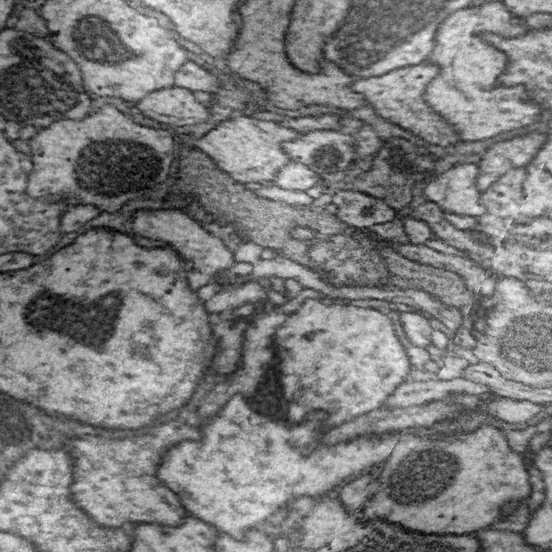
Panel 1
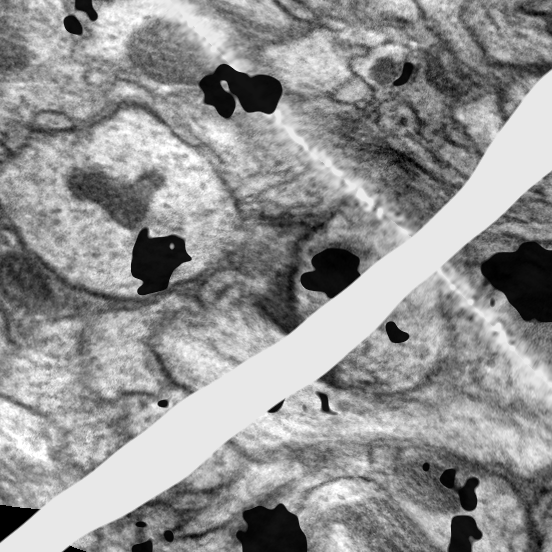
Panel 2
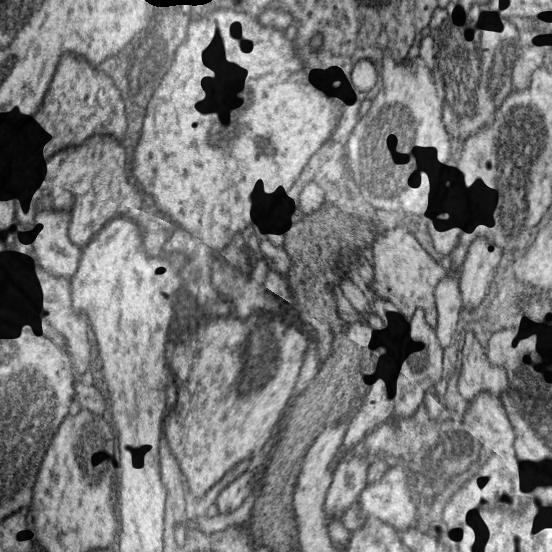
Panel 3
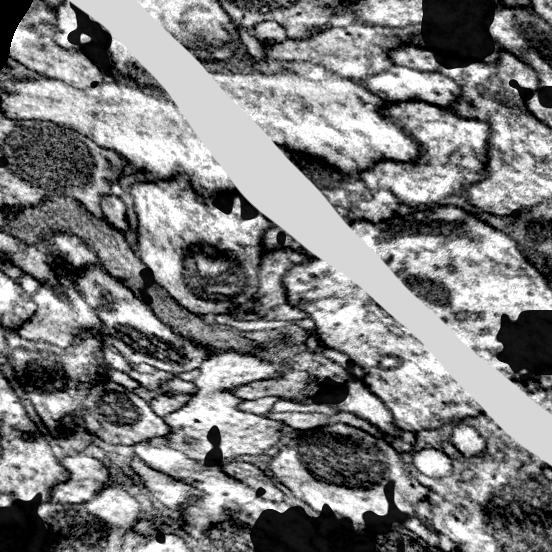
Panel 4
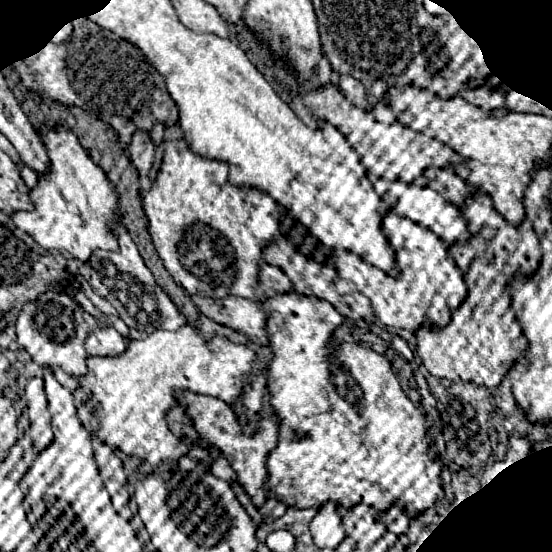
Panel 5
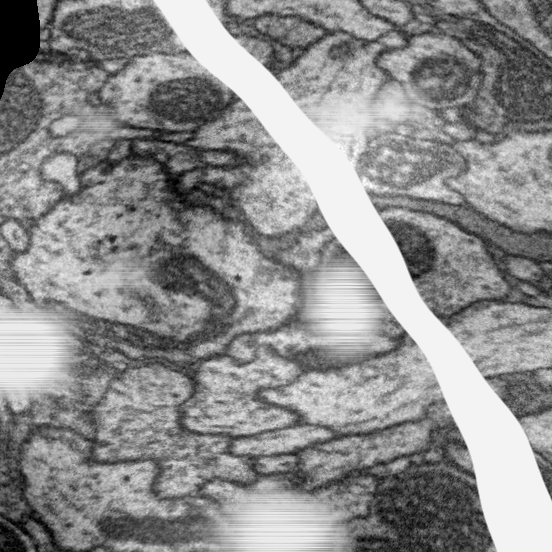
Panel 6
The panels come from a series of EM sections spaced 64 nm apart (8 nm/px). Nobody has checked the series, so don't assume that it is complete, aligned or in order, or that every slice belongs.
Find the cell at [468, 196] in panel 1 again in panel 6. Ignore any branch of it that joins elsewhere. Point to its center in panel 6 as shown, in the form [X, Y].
[516, 185]

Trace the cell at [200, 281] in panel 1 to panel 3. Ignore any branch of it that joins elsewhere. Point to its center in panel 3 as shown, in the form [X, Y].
[312, 199]

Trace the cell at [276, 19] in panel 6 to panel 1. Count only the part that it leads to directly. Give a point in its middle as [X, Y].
[175, 108]

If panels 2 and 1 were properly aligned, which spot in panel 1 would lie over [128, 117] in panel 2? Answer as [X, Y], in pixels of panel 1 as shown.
[88, 240]

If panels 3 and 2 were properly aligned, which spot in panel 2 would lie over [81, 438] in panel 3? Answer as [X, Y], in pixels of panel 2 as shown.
[420, 492]

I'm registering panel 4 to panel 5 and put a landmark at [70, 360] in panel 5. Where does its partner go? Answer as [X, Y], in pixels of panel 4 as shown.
[145, 426]

